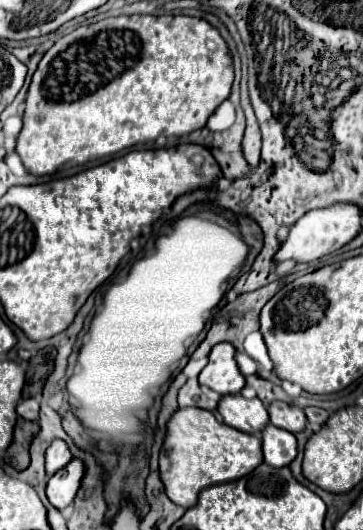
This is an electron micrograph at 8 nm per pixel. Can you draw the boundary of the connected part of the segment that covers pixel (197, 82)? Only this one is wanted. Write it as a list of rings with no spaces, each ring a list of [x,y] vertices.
[[[118,16],[118,18],[104,18],[94,24],[78,26],[74,32],[62,36],[40,60],[32,84],[26,98],[26,110],[24,110],[24,126],[18,136],[16,152],[22,158],[22,164],[26,170],[34,176],[52,175],[65,166],[83,165],[90,160],[116,154],[124,148],[144,144],[150,140],[156,140],[162,136],[186,136],[194,130],[200,130],[206,126],[206,120],[214,114],[214,110],[230,96],[230,88],[234,82],[234,64],[228,50],[228,44],[220,36],[220,32],[208,24],[202,18],[190,18],[190,16]]]

